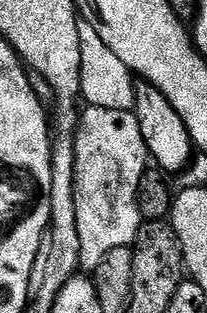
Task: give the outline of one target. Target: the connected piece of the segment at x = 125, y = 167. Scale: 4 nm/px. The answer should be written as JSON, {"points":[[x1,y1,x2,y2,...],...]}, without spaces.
{"points":[[89,106,81,109,78,131,74,133,74,206,80,240,79,267,83,271,92,272,112,250,133,245,144,223,138,208,138,187,147,170,146,143,133,111,121,112]]}

